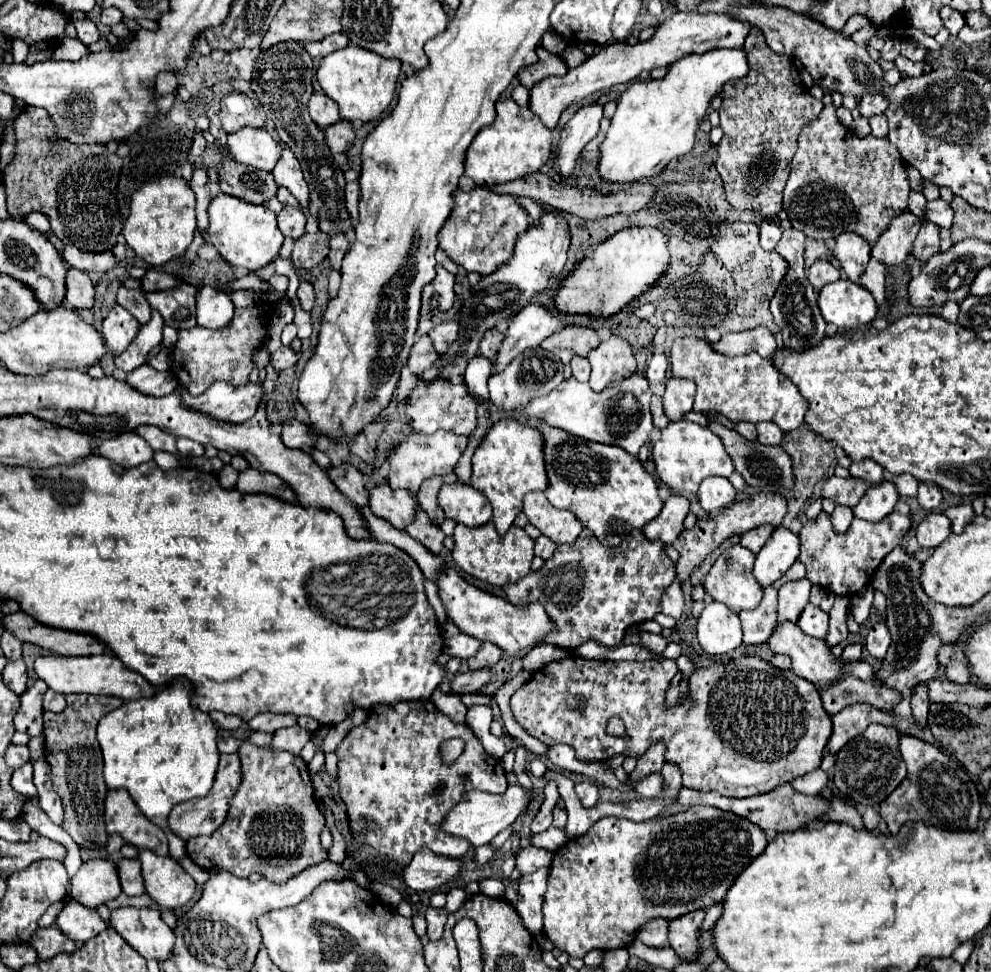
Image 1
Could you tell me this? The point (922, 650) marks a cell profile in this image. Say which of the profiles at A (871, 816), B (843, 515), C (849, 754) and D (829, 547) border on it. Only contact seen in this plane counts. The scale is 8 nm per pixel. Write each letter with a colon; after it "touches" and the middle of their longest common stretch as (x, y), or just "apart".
A: apart
B: apart
C: apart
D: touches (882, 562)

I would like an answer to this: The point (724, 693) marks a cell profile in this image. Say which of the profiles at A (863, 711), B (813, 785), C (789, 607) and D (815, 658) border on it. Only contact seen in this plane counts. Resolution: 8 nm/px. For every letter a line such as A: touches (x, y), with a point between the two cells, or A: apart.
A: touches (831, 732)
B: touches (804, 774)
C: apart
D: touches (804, 678)

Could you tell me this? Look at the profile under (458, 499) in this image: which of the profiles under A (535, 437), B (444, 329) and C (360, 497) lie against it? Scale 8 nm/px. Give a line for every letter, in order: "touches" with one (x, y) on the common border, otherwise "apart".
A: touches (486, 497)
B: apart
C: apart

